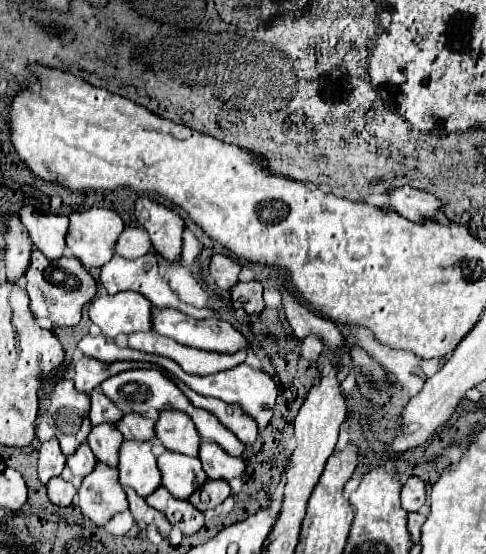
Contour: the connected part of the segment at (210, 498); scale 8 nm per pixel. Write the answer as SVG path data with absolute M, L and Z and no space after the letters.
M207 479L207 483L203 483L203 487L189 497L189 503L199 511L207 511L221 505L229 497L229 493L229 483L223 483L223 479Z

